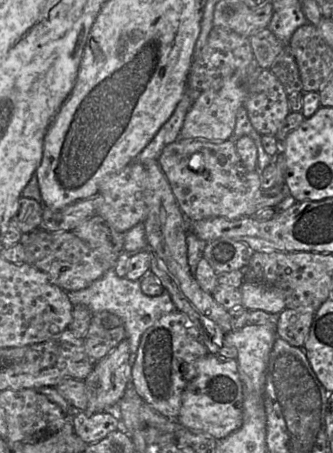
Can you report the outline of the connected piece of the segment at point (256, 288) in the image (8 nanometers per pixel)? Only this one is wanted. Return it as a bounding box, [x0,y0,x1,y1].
[240,279,286,316]

